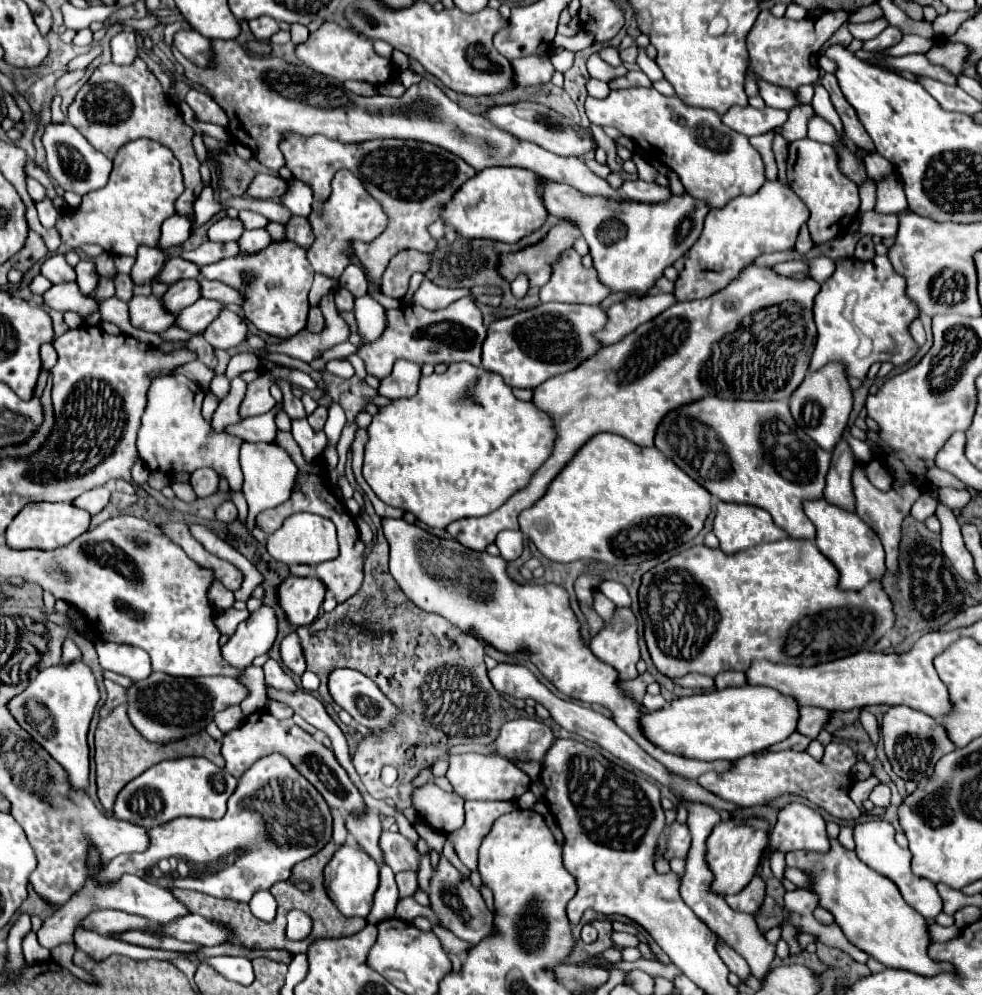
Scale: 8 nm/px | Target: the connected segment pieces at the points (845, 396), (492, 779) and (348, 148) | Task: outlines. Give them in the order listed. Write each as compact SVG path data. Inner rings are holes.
M829 363L823 369L809 373L805 381L791 395L791 415L795 423L825 451L833 451L833 447L841 441L841 433L847 425L853 397L847 385L845 367L841 363Z
M465 753L465 755L451 755L449 757L449 769L447 779L453 785L453 791L467 799L479 799L479 801L517 801L523 793L529 791L531 779L525 773L519 773L521 769L513 765L511 761L503 757L489 757L481 753Z
M285 133L281 141L281 151L285 155L285 165L293 173L293 179L307 183L313 189L313 211L321 211L325 199L329 199L329 179L339 169L349 169L361 179L365 189L381 203L389 225L385 231L365 243L353 241L351 247L361 263L367 267L369 277L379 285L379 279L393 255L405 249L417 249L429 253L435 249L437 241L429 235L427 227L439 219L443 205L453 197L453 193L475 175L463 159L431 143L421 141L401 141L401 139L375 139L367 143L341 143L337 139L321 135L293 135Z

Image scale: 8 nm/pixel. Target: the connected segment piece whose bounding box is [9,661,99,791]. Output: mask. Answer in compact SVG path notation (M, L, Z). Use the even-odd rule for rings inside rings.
M83 663L71 665L57 665L43 669L41 675L17 697L9 701L9 711L17 719L17 723L31 733L31 737L65 769L69 787L73 791L87 791L89 789L89 745L87 745L87 731L93 717L93 711L99 703L99 689L95 685L95 677L91 669ZM29 701L39 703L41 713L29 713Z

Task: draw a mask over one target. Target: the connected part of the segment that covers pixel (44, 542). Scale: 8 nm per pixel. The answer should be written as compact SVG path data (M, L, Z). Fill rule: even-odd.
M29 503L21 513L11 521L11 525L5 531L7 545L13 549L57 549L63 545L69 545L75 537L87 531L91 515L83 509L73 507L71 503Z

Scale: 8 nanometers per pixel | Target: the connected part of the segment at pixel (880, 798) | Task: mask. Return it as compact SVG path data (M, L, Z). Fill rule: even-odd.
M878 784L871 792L869 800L875 806L887 808L890 805L891 800L890 788L886 784Z

